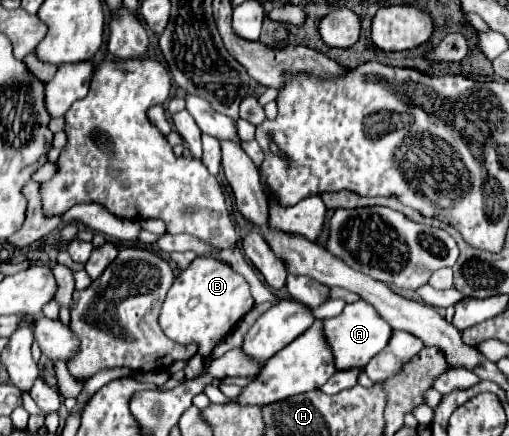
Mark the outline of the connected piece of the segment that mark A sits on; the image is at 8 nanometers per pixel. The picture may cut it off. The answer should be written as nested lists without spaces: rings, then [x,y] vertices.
[[[362,300],[346,304],[342,314],[324,320],[324,338],[332,350],[334,366],[338,370],[364,368],[374,354],[384,350],[390,334],[392,334],[392,328],[376,314],[376,310],[368,302],[362,302]]]

